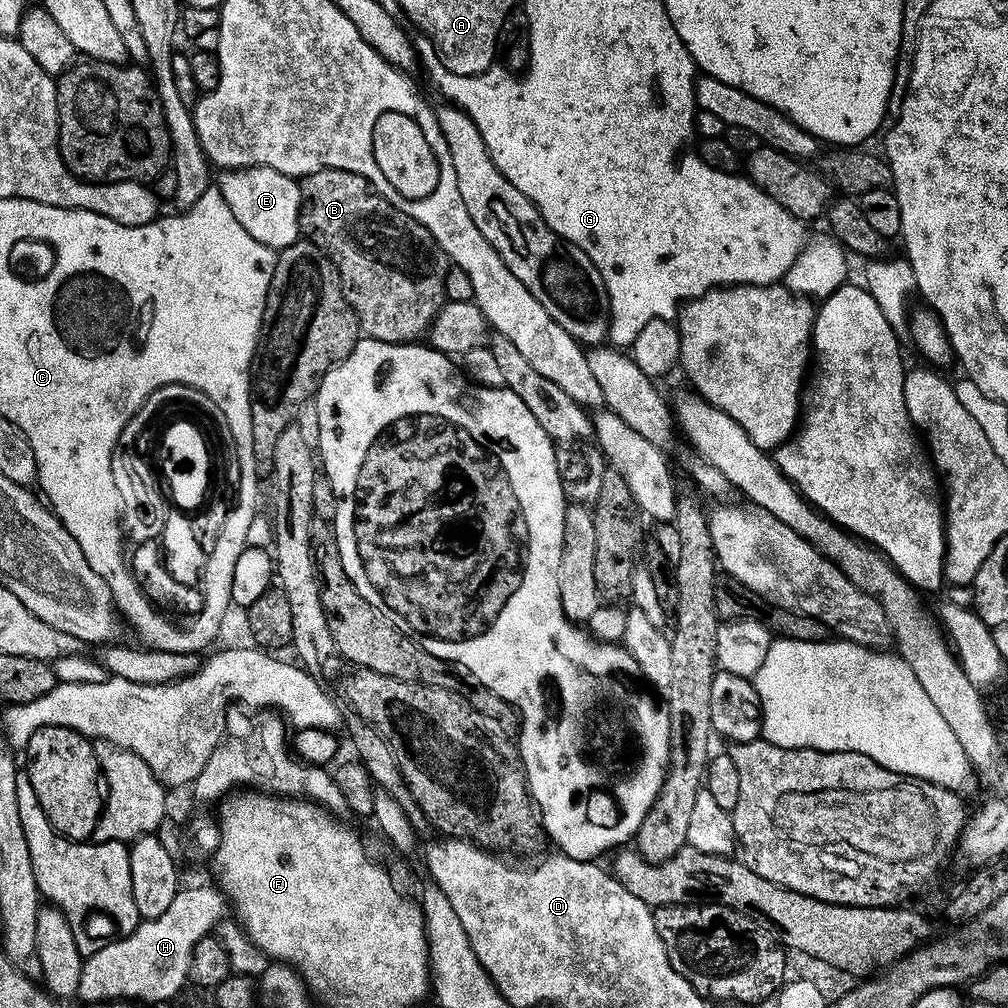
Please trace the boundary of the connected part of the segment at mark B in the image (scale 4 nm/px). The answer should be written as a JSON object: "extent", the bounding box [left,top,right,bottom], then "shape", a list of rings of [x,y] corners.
{"extent":[299,168,450,344],"shape":[[[323,168],[317,172],[311,172],[309,176],[303,177],[299,181],[299,185],[301,233],[311,240],[312,243],[317,244],[328,255],[330,262],[334,262],[334,266],[340,275],[342,294],[346,298],[346,302],[350,302],[350,306],[356,311],[361,329],[366,330],[367,335],[371,339],[390,342],[391,344],[411,344],[419,341],[427,333],[433,318],[440,313],[441,308],[446,303],[444,279],[450,267],[448,257],[445,256],[443,250],[438,246],[438,242],[430,234],[430,230],[426,230],[426,226],[422,226],[417,220],[410,218],[410,214],[406,214],[402,210],[395,208],[385,196],[381,196],[379,192],[373,189],[366,178],[362,178],[353,172],[347,172],[341,168]]]}

